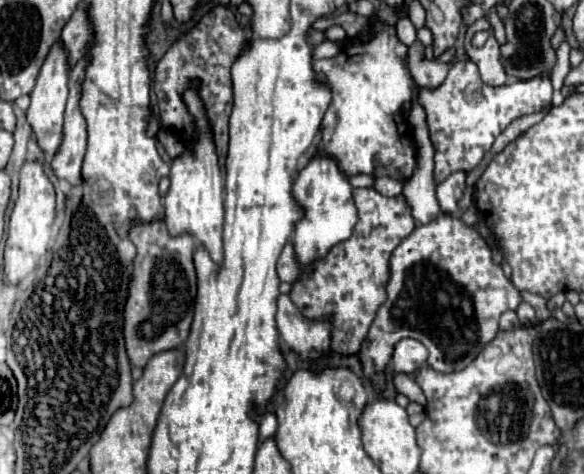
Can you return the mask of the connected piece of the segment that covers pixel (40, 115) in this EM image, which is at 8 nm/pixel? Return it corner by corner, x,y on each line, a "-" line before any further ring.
61,42
53,44
53,48
49,50
49,56
45,60
45,64
41,66
37,84
31,92
31,106
27,110
27,122
31,124
35,136
37,136
37,144
39,148
53,156
61,144
61,128
63,128
63,110
65,110
65,102
67,102
67,78
69,78
69,66
67,66
67,56
65,50
61,46

